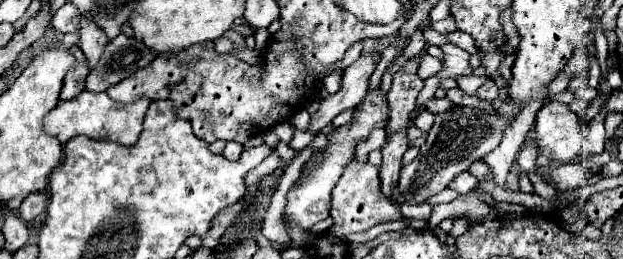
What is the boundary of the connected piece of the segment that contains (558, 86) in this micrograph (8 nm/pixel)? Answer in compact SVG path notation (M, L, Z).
M558 74L548 86L546 86L546 90L550 92L550 98L548 98L548 102L556 96L556 94L560 94L560 92L564 92L566 90L566 86L568 86L568 76L564 76L564 74Z

